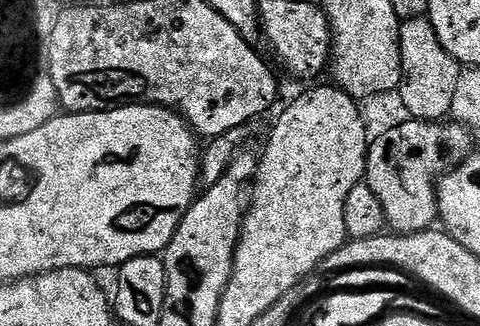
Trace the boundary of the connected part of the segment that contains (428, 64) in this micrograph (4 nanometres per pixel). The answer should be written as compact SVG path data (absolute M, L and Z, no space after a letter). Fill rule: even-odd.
M427 18L407 20L401 26L402 78L399 87L403 103L407 106L410 117L415 120L441 122L452 113L455 102L455 86L463 71L447 50L439 42L433 23Z

